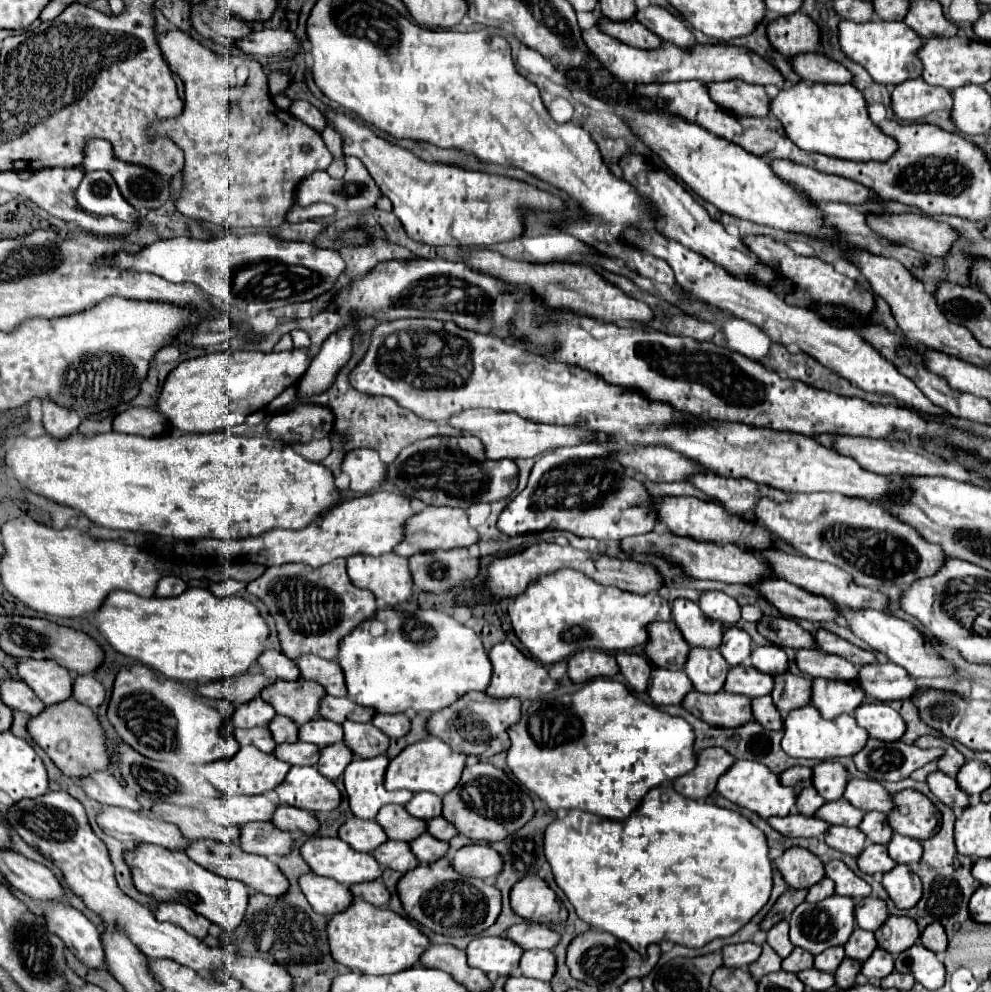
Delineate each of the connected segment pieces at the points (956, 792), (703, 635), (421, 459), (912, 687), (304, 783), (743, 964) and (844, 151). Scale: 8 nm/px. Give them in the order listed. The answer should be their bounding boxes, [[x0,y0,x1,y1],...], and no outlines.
[[926,770,968,810],[672,598,724,648],[386,436,518,508],[858,664,916,700],[276,766,340,812],[722,942,762,968],[770,80,898,162]]

